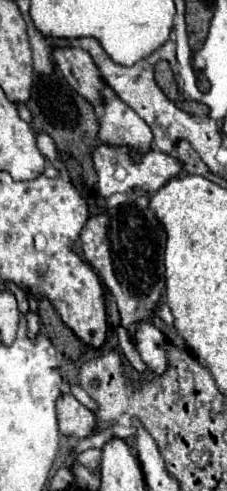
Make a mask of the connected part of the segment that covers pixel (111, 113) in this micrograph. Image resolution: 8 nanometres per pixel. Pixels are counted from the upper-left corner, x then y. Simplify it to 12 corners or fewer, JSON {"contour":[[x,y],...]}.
{"contour":[[120,98],[104,100],[100,140],[150,152],[150,126]]}

